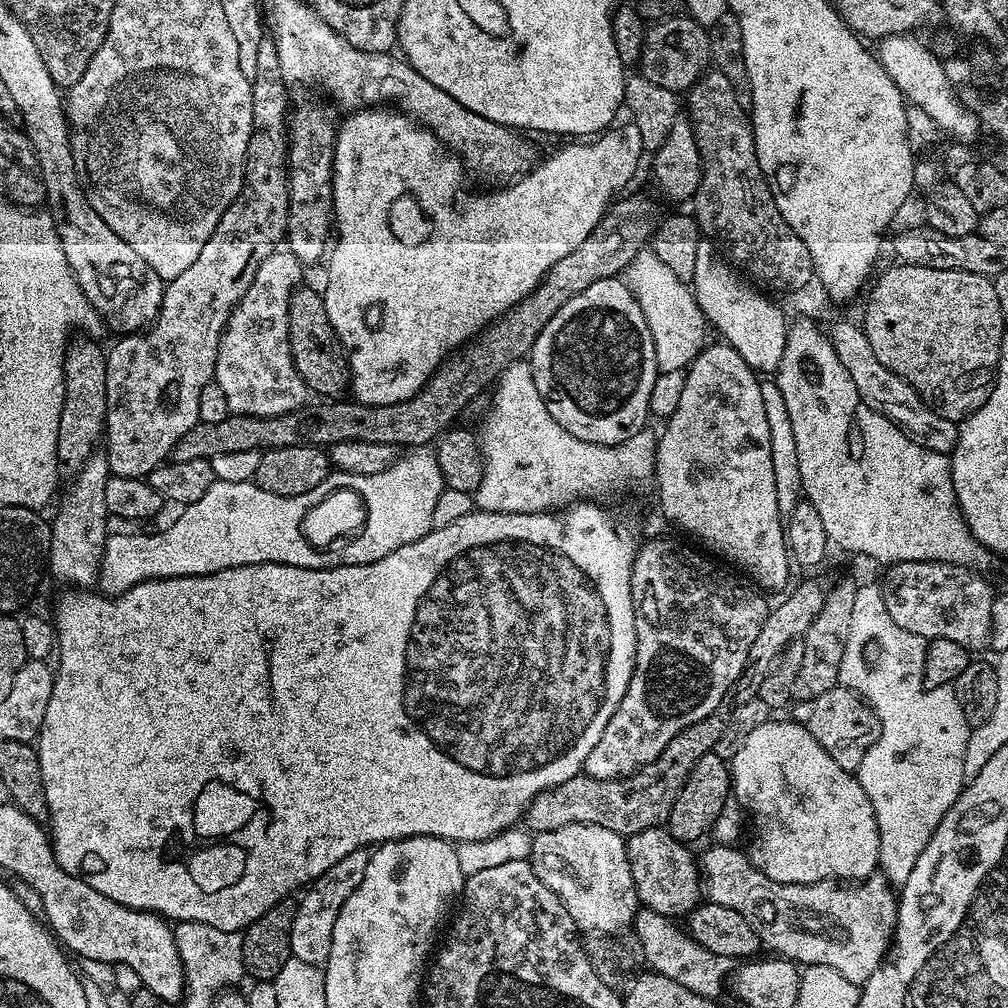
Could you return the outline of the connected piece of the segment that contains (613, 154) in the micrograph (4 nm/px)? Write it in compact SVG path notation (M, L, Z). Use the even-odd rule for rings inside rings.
M373 106L371 108L361 108L353 111L339 125L336 133L336 147L332 154L332 214L334 217L334 243L331 245L330 251L326 256L326 265L328 264L328 281L322 287L322 295L324 305L326 306L326 314L330 318L330 326L334 326L336 336L340 339L340 343L347 349L348 367L350 369L350 392L355 403L369 404L370 406L390 406L397 404L403 400L414 398L416 394L422 391L428 385L431 376L435 376L437 368L441 367L457 350L464 347L465 344L476 339L477 335L484 331L493 320L499 320L501 316L505 316L507 312L513 308L518 302L522 302L532 293L534 289L542 282L542 278L550 270L550 266L554 266L554 262L566 258L566 254L574 254L574 250L578 250L578 245L586 242L586 234L590 234L590 230L594 230L594 226L598 226L598 222L604 217L604 213L609 211L610 205L617 199L619 188L624 188L632 180L632 175L636 172L636 167L640 164L640 159L646 156L646 149L642 146L642 134L638 134L638 126L631 122L625 122L624 125L613 126L597 135L591 142L572 142L576 144L568 144L565 148L560 148L553 154L549 160L541 159L536 167L528 173L527 176L521 176L511 184L505 184L497 187L495 190L480 190L484 192L467 192L464 189L464 176L466 177L466 169L459 156L448 151L447 146L438 139L438 137L428 128L423 128L421 124L417 124L411 116L404 115L399 110L389 110L384 106Z

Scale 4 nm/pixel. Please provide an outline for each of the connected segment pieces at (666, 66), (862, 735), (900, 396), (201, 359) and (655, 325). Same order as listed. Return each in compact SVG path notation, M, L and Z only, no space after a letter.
M687 14L667 16L666 19L653 23L644 33L639 71L646 78L650 78L650 82L658 82L658 86L666 86L666 90L677 94L687 93L701 75L709 71L711 64L712 51L708 28Z
M843 686L828 690L811 701L811 705L810 718L806 721L810 734L814 734L822 750L826 750L826 754L830 754L830 758L834 758L842 770L855 773L862 762L864 751L872 744L878 732L878 721L872 709L855 692Z
M848 320L838 321L833 328L830 328L830 339L838 354L838 362L842 362L842 366L846 366L846 370L850 373L850 378L854 378L858 394L862 402L870 406L870 410L882 414L892 424L897 424L911 440L918 442L926 450L951 454L956 449L960 433L957 421L942 418L933 412L901 376L886 370L886 366L882 366L882 362L874 358L874 350L870 350L870 338L866 338L859 323L851 324Z
M270 38L262 39L258 42L258 70L255 78L252 79L252 97L254 98L254 122L252 123L252 137L250 138L250 146L246 150L246 162L244 163L244 185L238 194L238 198L226 210L226 214L222 214L222 218L218 222L218 226L214 230L214 234L210 234L210 238L206 242L206 246L202 246L198 258L194 258L194 262L187 268L182 270L182 274L178 274L178 278L167 281L164 285L164 297L162 298L162 306L160 313L151 325L141 331L131 334L124 334L119 337L120 341L108 348L106 352L107 360L105 362L105 378L106 378L106 398L108 399L108 415L106 423L106 442L108 440L108 448L106 447L106 455L108 458L108 470L113 476L135 476L137 478L147 478L154 469L160 467L171 457L174 446L186 433L192 429L195 424L201 423L199 418L198 406L201 397L202 388L214 380L216 375L216 363L218 362L218 348L222 342L222 334L228 325L230 314L238 306L238 302L246 294L246 290L250 290L250 282L254 282L254 274L258 270L258 266L262 263L271 252L277 251L276 244L285 239L288 231L288 121L290 119L290 103L288 104L288 88L284 71L280 69L278 62L278 54L276 53L276 44Z
M651 250L640 252L634 258L634 262L626 270L626 283L632 289L638 306L642 306L646 326L650 326L659 371L680 372L687 369L706 344L704 312L692 295L691 287L680 280L678 274L673 274L663 264L662 258L658 258L658 254Z

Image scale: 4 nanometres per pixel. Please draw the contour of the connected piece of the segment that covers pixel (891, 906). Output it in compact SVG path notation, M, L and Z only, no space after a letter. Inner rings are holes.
M717 843L711 847L705 850L704 860L702 856L702 888L707 899L718 906L730 906L730 910L738 910L738 914L750 922L765 949L773 948L777 957L800 966L830 966L830 970L838 970L842 978L861 986L870 978L870 974L874 974L874 970L878 970L892 946L892 937L896 935L898 903L893 885L883 874L873 874L859 882L783 884L766 878L766 874L753 866L741 849L739 852L739 847Z

